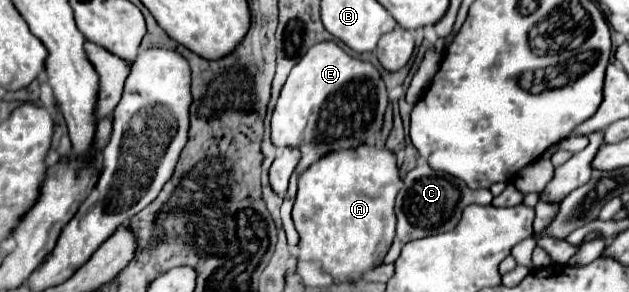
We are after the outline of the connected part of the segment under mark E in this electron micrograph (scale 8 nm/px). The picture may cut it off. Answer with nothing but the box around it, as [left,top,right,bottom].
[271,42,389,190]

